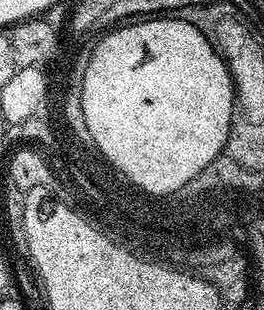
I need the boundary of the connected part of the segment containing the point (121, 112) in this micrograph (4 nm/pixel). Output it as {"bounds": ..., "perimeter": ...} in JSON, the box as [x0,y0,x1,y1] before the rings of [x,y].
{"bounds":[78,17,234,191],"perimeter":[[[147,17],[142,21],[131,21],[108,30],[102,36],[104,39],[86,56],[86,61],[91,64],[87,71],[87,87],[78,88],[78,98],[83,101],[83,107],[87,107],[87,123],[91,123],[91,131],[95,131],[95,139],[99,139],[99,147],[103,147],[103,151],[107,151],[107,155],[111,155],[111,159],[115,159],[115,163],[119,163],[119,167],[123,167],[123,171],[127,171],[127,175],[135,179],[135,183],[143,183],[144,186],[152,186],[162,191],[180,187],[190,178],[194,170],[199,170],[202,163],[207,163],[210,155],[215,155],[216,149],[222,144],[225,124],[229,122],[231,102],[234,101],[232,84],[229,82],[229,76],[223,72],[221,61],[215,59],[213,52],[201,42],[199,35],[191,31],[191,27],[186,25],[184,19],[167,18],[171,17]]]}

